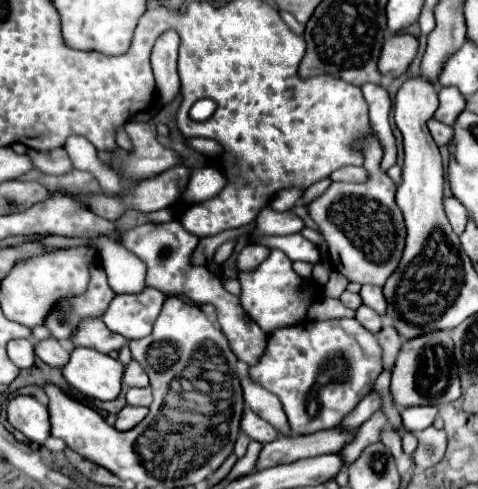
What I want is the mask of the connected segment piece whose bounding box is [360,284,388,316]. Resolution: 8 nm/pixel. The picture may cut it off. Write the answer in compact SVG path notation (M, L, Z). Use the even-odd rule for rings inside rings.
M362 286L362 290L360 290L360 296L362 296L362 300L364 300L364 304L366 306L370 306L370 308L374 308L380 316L384 316L386 314L386 298L384 298L384 294L382 294L382 288L378 288L378 286Z

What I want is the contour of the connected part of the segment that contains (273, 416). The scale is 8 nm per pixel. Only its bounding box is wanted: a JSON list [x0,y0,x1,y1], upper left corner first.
[240,374,290,436]

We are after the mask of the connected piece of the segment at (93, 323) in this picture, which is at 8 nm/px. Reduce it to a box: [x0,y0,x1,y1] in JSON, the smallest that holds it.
[72,318,128,354]

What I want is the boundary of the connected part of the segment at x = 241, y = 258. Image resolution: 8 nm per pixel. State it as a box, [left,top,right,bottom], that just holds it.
[234,244,268,272]

